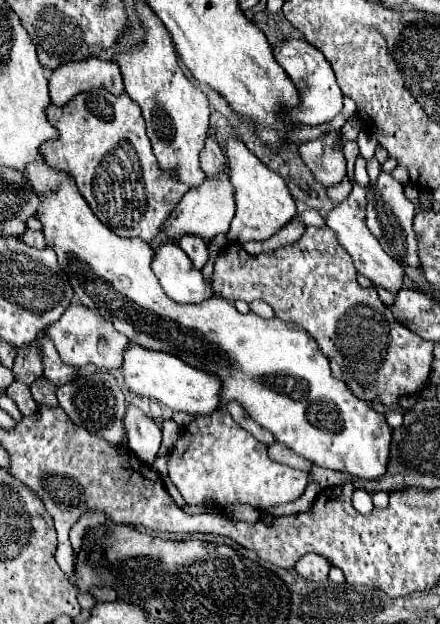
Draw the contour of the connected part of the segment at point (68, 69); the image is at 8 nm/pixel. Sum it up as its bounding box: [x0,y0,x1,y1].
[50,58,124,106]

